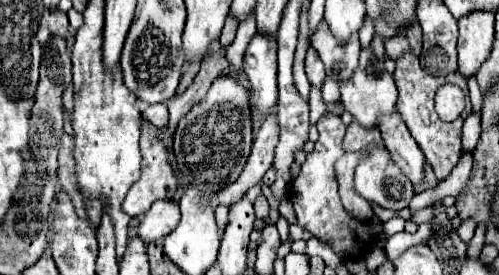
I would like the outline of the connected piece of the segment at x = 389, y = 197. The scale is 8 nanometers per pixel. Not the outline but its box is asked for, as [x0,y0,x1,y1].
[353,146,415,210]

